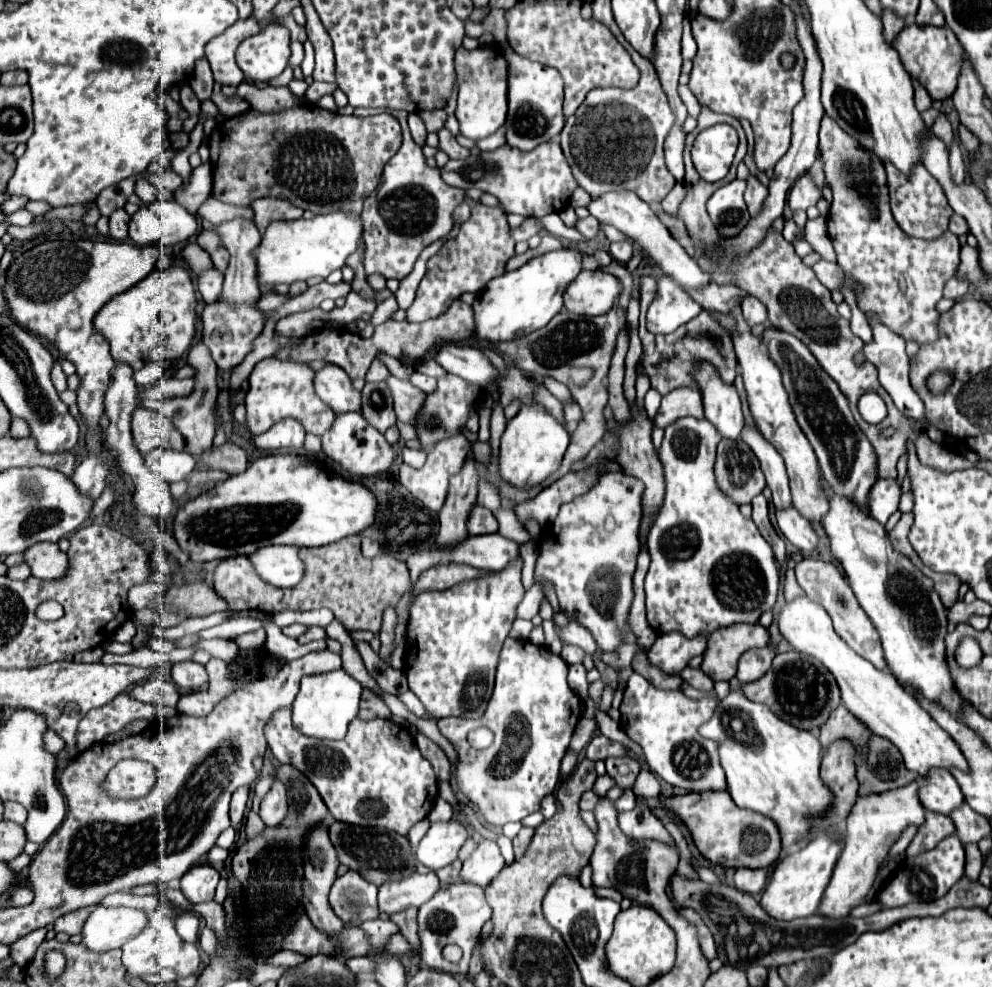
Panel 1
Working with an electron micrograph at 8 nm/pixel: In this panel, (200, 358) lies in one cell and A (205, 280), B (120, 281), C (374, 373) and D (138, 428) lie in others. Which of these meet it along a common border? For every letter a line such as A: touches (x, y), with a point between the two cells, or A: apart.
A: apart
B: apart
C: apart
D: touches (174, 427)

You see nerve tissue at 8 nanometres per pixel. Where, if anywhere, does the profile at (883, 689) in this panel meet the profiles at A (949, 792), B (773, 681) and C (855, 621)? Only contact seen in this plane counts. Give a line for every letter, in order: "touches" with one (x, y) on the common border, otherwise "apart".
A: touches (932, 770)
B: touches (823, 665)
C: touches (841, 637)

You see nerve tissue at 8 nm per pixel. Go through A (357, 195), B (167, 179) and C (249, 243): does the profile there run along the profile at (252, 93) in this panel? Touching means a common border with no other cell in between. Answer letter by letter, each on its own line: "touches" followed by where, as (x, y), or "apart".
A: touches (276, 110)
B: apart
C: apart

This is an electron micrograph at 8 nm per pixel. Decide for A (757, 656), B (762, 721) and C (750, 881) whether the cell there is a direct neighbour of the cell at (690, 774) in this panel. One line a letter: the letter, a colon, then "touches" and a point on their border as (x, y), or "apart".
A: apart
B: touches (715, 743)
C: apart

